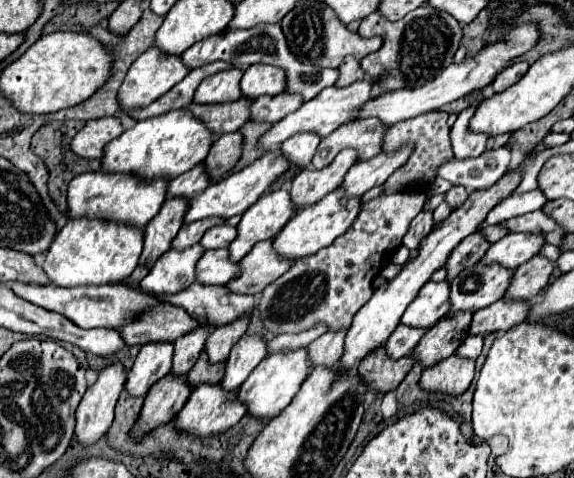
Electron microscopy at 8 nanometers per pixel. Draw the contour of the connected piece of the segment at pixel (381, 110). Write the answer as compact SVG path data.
M521 24L517 26L515 30L511 30L507 36L505 36L505 42L497 42L493 46L487 46L483 50L479 50L477 56L473 58L467 58L463 60L461 64L451 64L447 66L435 80L427 82L425 86L421 88L415 88L415 90L409 90L409 88L403 88L403 90L395 90L395 92L385 92L369 102L365 102L359 110L357 110L357 116L355 120L363 120L363 118L379 118L383 126L393 126L401 120L407 120L407 118L415 118L419 114L425 114L425 112L431 112L431 110L437 110L453 100L459 100L463 98L465 94L469 94L471 90L475 88L483 88L487 86L489 82L493 82L493 78L505 68L505 64L515 58L515 56L521 56L525 54L527 50L531 50L539 40L539 30L535 24Z

